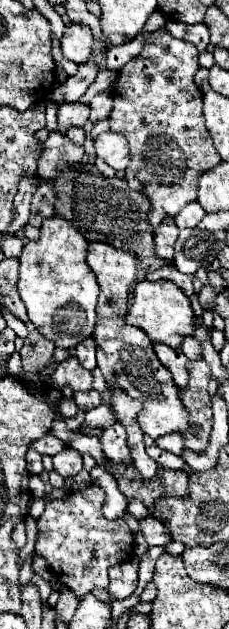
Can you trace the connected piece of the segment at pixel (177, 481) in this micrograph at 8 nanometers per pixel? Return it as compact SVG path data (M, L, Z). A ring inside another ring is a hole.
M108 460L106 470L116 478L118 490L126 496L126 500L140 500L150 510L150 516L154 516L152 510L160 498L188 496L188 474L184 470L170 470L160 466L158 474L150 480L140 476L132 462L116 464Z

